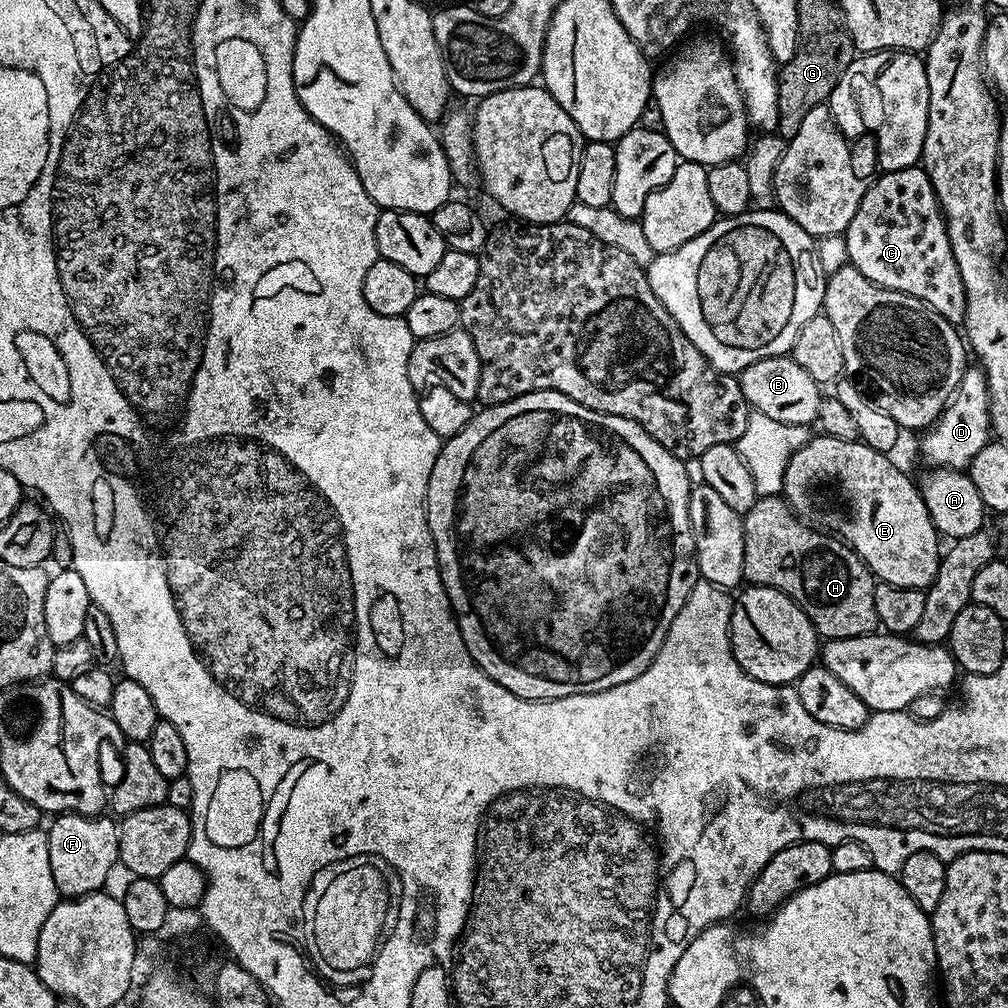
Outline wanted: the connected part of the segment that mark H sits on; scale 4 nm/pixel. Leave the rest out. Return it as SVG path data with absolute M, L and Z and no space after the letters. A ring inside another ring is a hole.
M780 496L759 497L754 502L754 506L750 506L750 510L743 513L742 519L744 521L744 580L747 581L749 585L759 586L761 588L773 588L789 596L791 600L803 610L806 618L810 618L810 622L816 627L817 633L819 633L824 640L867 636L877 631L880 619L874 610L874 590L876 589L878 581L870 569L860 561L858 554L852 551L843 540L823 530L817 530L810 524L805 524L804 521L793 512L792 505Z

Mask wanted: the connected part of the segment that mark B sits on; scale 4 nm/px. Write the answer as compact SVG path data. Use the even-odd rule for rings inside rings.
M791 355L762 358L746 366L738 374L740 389L752 412L766 414L766 418L775 418L778 422L811 425L820 415L822 388L794 362Z

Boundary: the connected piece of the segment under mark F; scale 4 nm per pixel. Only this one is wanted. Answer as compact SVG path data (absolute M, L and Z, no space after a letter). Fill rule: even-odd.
M65 812L57 815L52 825L46 828L48 845L50 846L50 874L54 874L56 891L61 897L75 898L88 896L92 892L101 891L120 858L120 834L115 819L107 820L107 815L79 816L77 812Z

